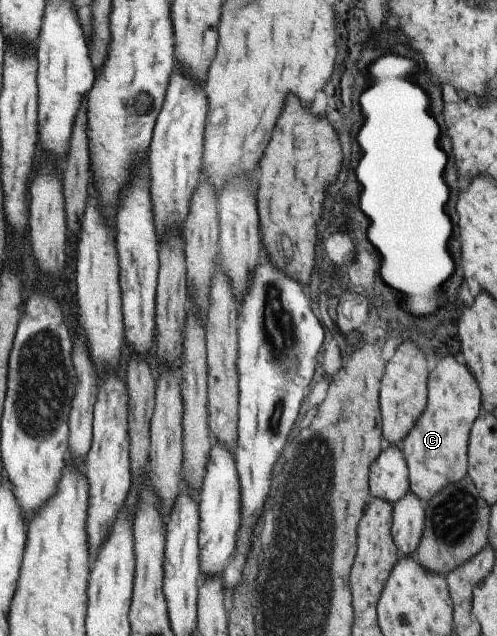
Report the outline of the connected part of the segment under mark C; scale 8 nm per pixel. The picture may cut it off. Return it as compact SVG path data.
M443 358L428 371L426 405L413 430L400 442L408 470L408 490L427 502L447 485L466 475L468 434L473 421L481 416L481 399L474 376L453 358Z

